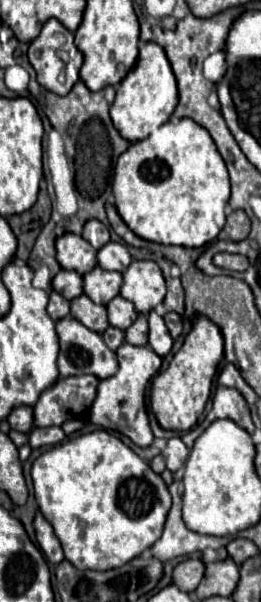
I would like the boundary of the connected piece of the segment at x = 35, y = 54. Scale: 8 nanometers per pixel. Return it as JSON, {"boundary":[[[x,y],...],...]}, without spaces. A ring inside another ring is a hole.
{"boundary":[[[49,19],[39,37],[31,41],[29,45],[29,61],[37,73],[39,85],[43,85],[47,91],[53,91],[57,95],[67,95],[75,83],[75,79],[61,81],[61,73],[65,69],[65,61],[59,57],[57,51],[71,53],[71,61],[77,63],[77,69],[81,65],[81,55],[74,44],[74,34],[65,29],[57,19]]]}

